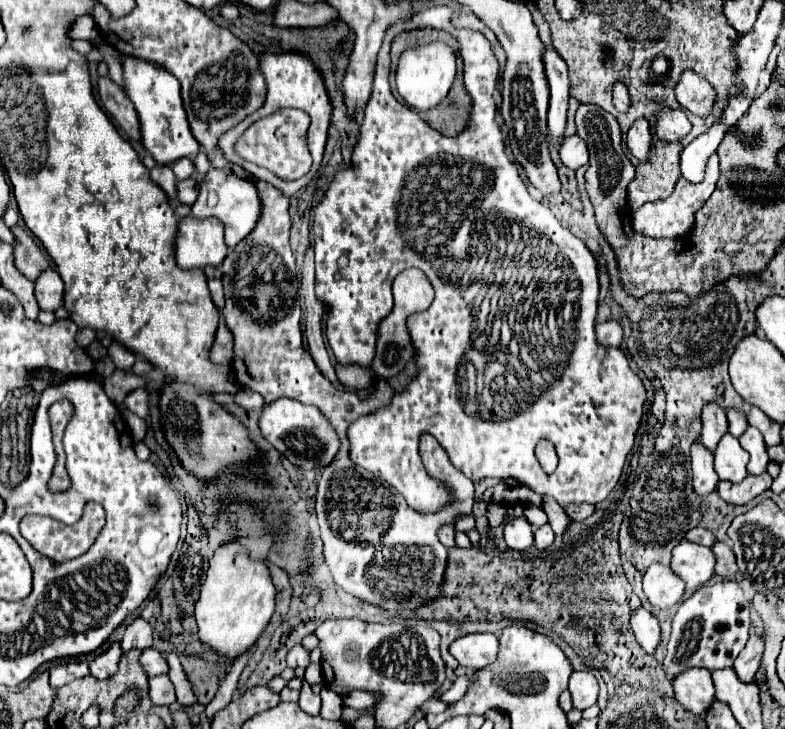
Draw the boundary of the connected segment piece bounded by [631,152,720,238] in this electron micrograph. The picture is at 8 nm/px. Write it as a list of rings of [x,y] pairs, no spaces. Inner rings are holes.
[[[714,152],[706,165],[706,176],[703,182],[689,182],[685,176],[679,176],[677,184],[675,184],[675,190],[671,196],[667,196],[665,200],[659,200],[659,202],[647,202],[643,204],[631,218],[633,222],[633,228],[639,232],[639,234],[645,234],[645,236],[653,236],[653,238],[679,238],[679,236],[685,236],[691,226],[693,226],[693,214],[703,206],[703,202],[711,196],[711,192],[715,190],[715,182],[719,178],[719,158],[716,152]]]

